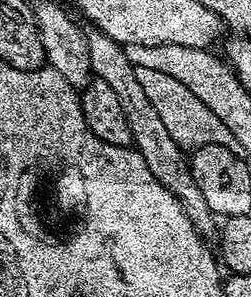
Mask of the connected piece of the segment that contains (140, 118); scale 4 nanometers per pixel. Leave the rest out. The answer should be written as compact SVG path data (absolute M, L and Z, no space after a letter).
M96 30L90 31L86 37L92 73L94 77L105 80L113 88L113 92L116 93L117 98L121 102L121 108L125 111L126 122L129 124L134 149L145 160L150 174L163 187L169 188L173 192L175 198L185 208L186 215L193 220L194 227L197 228L199 234L202 234L205 238L209 238L210 235L212 237L217 230L216 215L209 208L201 188L193 180L191 168L184 151L170 137L169 131L162 123L162 119L160 119L156 109L149 102L145 92L141 90L139 81L135 77L134 63L129 60L123 44L113 41L111 37L107 37Z

